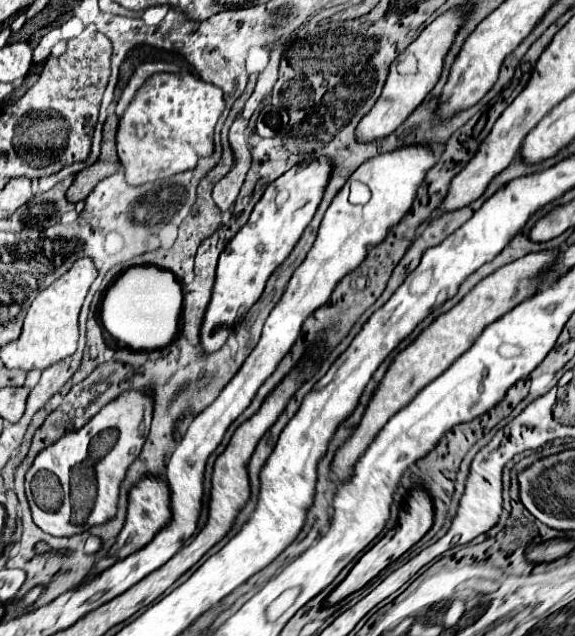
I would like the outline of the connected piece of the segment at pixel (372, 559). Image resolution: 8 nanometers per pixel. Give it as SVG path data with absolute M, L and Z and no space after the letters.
M415 489L415 491L409 495L409 499L407 499L407 511L401 511L401 513L399 513L397 525L395 525L379 543L375 543L375 545L355 563L355 567L349 571L349 575L343 579L343 583L337 585L337 587L329 593L329 597L325 599L323 607L333 607L333 605L341 603L345 597L349 597L349 595L353 595L355 591L363 589L363 587L365 587L373 577L377 577L389 563L393 563L395 559L399 559L411 545L415 545L415 543L431 529L431 525L433 525L433 505L431 505L431 497L427 497L427 493L425 493L423 489Z

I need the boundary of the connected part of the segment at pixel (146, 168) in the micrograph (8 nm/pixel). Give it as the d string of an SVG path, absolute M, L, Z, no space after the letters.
M155 73L139 89L119 121L117 153L129 185L195 169L201 157L213 155L213 131L225 109L223 91L191 73Z

